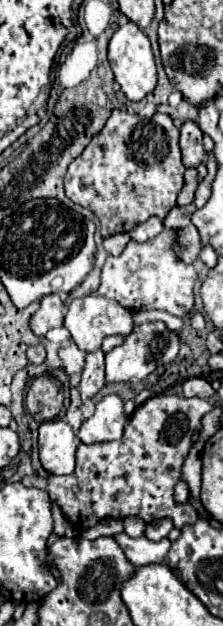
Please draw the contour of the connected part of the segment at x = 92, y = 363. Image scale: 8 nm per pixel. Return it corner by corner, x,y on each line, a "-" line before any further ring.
96,350
96,352
86,354
86,366
82,370
82,380
80,380
82,402
92,400
104,384
106,384
106,380
104,380
104,352

